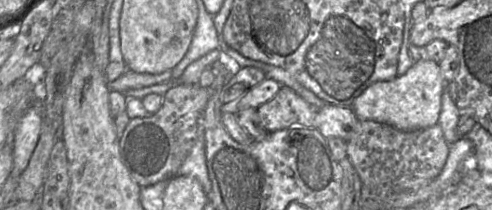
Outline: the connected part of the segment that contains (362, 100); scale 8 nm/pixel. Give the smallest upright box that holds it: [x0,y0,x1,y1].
[352,57,444,131]

